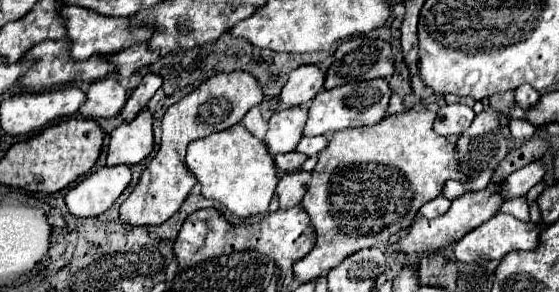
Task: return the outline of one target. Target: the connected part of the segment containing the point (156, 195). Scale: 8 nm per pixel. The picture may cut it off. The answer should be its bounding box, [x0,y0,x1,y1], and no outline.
[119,72,263,226]

